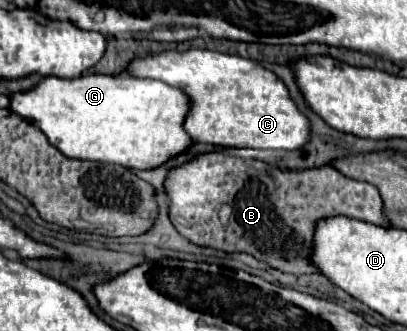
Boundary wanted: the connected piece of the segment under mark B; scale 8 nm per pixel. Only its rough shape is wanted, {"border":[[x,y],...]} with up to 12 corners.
{"border":[[206,153],[170,171],[196,245],[318,273],[320,219],[390,227],[374,185],[332,165]]}

